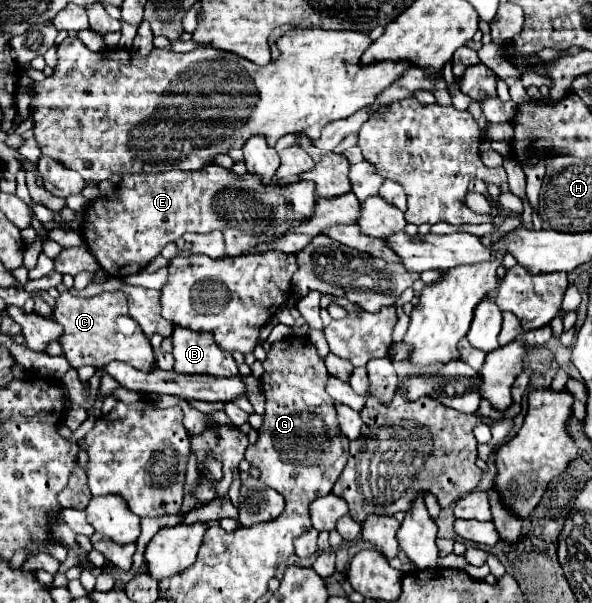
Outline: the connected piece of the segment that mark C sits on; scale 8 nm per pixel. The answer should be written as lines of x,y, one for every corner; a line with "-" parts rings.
64,291
54,309
54,321
64,327
64,335
60,345
64,347
64,357
68,363
78,369
82,365
92,367
104,367
110,361
124,361
136,367
138,371
150,373
154,371
154,351
146,335
142,335
142,329
134,319
128,315
128,303
124,293
102,293
96,297
80,299

